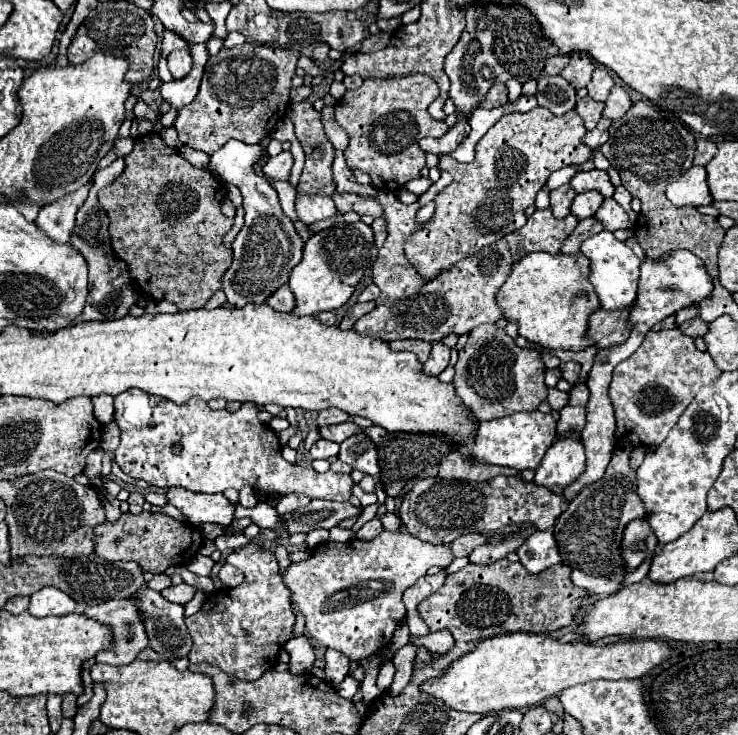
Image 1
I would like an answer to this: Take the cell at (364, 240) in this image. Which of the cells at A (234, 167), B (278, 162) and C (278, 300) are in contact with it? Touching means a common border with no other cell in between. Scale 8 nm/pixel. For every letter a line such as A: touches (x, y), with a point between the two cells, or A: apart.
A: touches (297, 264)
B: apart
C: touches (294, 296)

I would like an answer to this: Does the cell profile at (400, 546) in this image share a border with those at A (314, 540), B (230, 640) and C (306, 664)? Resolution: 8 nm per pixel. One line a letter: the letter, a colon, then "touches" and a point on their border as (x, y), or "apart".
A: touches (319, 544)
B: touches (287, 588)
C: touches (309, 637)

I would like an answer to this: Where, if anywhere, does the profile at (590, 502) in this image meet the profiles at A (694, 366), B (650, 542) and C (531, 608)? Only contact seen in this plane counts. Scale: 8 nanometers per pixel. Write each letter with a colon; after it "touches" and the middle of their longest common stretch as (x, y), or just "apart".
A: touches (625, 445)
B: touches (621, 541)
C: touches (572, 580)

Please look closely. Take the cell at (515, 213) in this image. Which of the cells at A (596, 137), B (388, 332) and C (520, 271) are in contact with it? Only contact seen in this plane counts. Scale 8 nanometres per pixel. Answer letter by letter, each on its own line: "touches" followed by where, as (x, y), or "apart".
A: touches (583, 142)
B: touches (454, 262)
C: apart

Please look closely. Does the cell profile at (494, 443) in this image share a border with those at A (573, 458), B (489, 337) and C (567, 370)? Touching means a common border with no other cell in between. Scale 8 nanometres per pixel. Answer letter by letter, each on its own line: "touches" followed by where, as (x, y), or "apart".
A: touches (543, 455)
B: touches (507, 415)
C: apart

